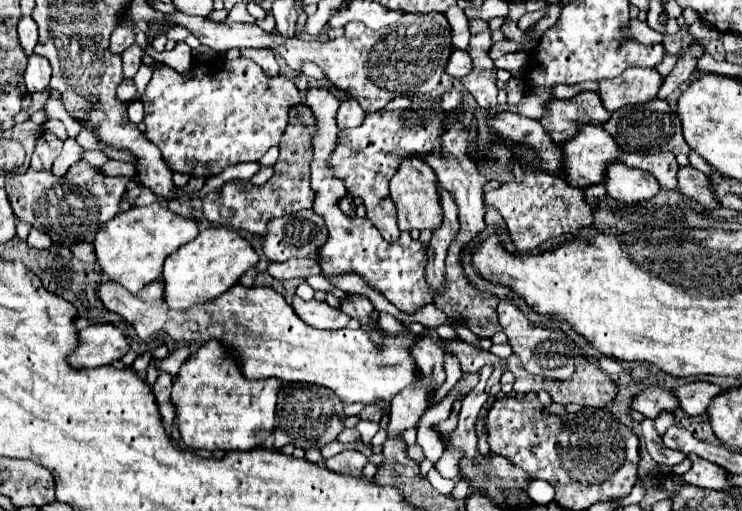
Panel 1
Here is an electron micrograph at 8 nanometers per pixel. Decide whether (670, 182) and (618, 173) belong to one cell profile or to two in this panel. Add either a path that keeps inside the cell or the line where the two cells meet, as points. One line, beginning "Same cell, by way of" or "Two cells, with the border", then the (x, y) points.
Two cells, with the border (620, 160), (623, 161), (623, 163), (625, 163), (628, 167), (644, 170), (648, 173), (651, 173), (660, 182), (661, 189)

